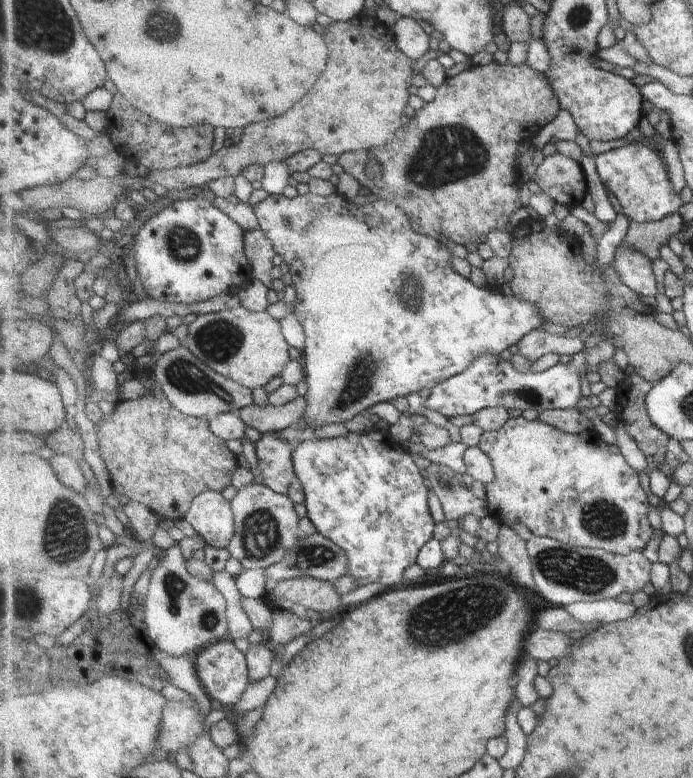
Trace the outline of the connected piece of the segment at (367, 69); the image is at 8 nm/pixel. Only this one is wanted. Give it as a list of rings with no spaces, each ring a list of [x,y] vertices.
[[[365,14],[347,22],[332,21],[324,27],[322,37],[330,50],[326,72],[290,111],[247,125],[243,128],[240,143],[222,147],[203,162],[190,167],[151,171],[142,185],[150,185],[159,191],[197,188],[221,177],[239,176],[251,164],[266,167],[275,161],[287,161],[307,149],[340,157],[345,153],[387,146],[398,130],[407,124],[403,112],[409,106],[409,95],[412,94],[416,74],[414,60],[398,47],[391,28]]]

